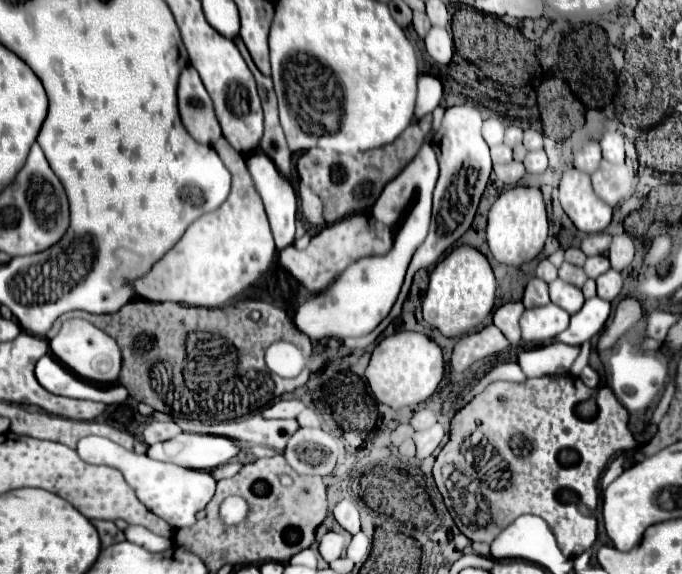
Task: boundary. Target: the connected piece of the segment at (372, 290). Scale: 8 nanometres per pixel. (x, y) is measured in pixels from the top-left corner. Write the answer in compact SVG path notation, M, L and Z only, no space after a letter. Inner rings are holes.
M425 142L419 150L419 154L409 162L411 174L419 176L417 186L417 200L403 220L393 248L383 256L367 256L359 262L351 264L325 292L309 298L305 304L301 304L293 316L295 326L307 334L313 342L321 342L327 338L347 338L347 336L363 336L369 334L379 326L379 322L389 314L391 306L395 304L395 298L399 296L407 266L411 262L413 252L419 248L419 244L425 240L429 231L429 220L432 216L433 188L439 176L437 156L429 142Z

